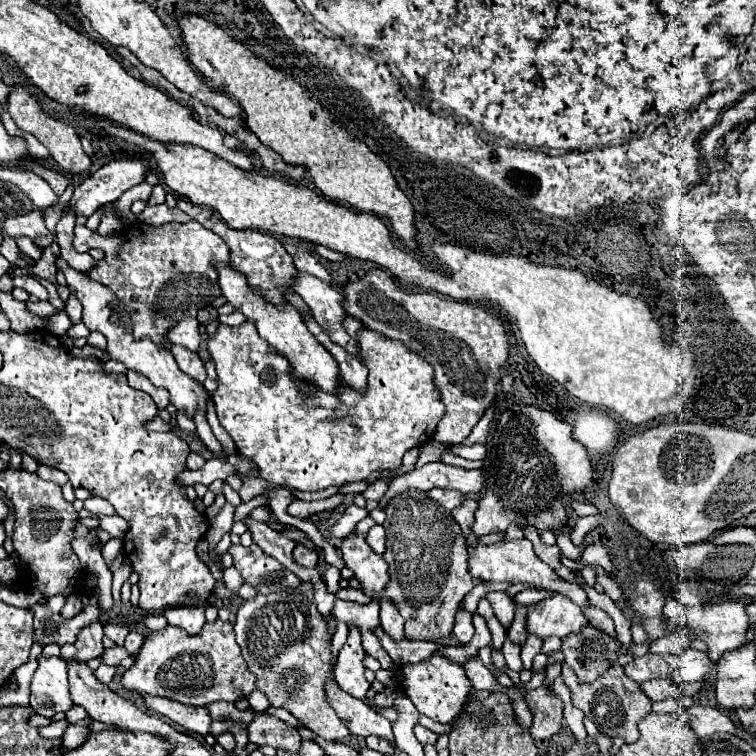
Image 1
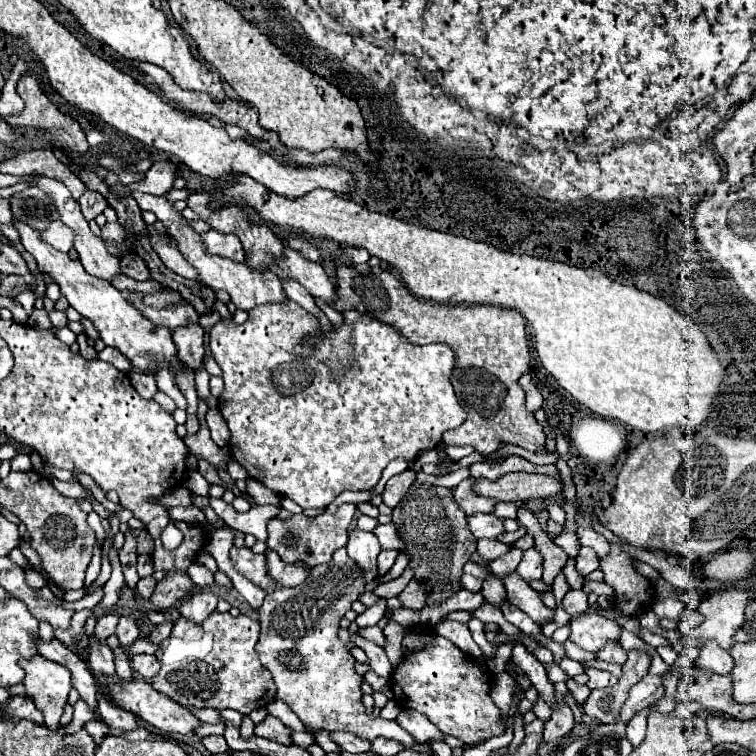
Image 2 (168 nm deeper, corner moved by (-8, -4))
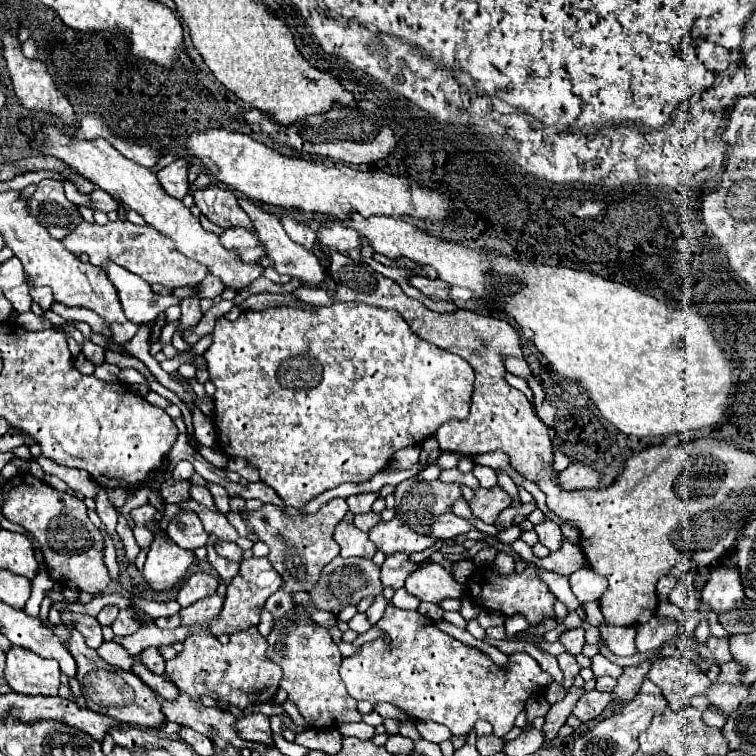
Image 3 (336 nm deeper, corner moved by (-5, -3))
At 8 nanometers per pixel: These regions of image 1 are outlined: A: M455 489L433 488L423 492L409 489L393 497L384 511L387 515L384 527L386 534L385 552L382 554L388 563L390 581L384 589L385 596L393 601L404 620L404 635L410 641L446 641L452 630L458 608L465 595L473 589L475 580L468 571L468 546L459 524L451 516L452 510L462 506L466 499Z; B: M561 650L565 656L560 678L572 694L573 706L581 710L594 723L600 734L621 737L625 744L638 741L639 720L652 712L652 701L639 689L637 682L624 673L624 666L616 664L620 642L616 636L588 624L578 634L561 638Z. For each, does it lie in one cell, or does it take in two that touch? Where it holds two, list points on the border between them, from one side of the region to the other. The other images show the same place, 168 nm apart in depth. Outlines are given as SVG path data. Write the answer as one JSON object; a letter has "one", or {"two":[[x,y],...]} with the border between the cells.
{"A":{"two":[[426,492],[430,498],[449,511]]},"B":{"two":[[563,662],[581,682],[587,683],[594,681],[614,662]]}}

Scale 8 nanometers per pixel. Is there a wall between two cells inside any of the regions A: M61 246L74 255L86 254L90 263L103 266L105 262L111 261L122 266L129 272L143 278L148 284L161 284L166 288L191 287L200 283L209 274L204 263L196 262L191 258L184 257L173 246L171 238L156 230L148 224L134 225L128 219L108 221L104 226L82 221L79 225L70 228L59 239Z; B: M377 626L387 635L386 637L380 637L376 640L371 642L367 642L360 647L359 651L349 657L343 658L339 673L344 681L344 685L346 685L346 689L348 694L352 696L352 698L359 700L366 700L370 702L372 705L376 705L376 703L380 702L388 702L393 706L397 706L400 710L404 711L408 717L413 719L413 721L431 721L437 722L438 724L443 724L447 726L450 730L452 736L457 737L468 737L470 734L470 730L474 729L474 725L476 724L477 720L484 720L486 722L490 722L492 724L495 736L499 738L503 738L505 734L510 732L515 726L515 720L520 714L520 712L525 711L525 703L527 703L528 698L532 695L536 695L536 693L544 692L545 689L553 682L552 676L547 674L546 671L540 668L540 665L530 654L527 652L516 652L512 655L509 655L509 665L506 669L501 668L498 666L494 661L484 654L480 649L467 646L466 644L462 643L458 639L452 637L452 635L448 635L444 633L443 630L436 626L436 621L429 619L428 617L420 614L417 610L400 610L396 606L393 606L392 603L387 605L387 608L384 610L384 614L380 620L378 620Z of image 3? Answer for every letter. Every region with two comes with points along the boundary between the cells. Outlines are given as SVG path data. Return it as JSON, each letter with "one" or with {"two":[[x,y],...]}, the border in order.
{"A":"one","B":"one"}

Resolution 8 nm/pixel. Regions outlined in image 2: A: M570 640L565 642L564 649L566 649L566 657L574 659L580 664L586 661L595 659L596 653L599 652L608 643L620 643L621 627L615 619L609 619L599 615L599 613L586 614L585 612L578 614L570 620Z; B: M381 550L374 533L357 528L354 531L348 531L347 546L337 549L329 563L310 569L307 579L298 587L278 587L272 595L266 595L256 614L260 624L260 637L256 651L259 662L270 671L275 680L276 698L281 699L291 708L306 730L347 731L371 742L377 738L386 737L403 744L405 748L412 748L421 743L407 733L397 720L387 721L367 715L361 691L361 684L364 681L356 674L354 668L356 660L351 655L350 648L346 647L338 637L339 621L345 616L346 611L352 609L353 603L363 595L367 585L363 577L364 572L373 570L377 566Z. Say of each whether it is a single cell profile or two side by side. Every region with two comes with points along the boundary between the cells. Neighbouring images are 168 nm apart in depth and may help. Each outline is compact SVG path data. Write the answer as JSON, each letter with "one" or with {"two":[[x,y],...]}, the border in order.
{"A":{"two":[[569,641],[582,648],[595,653]]},"B":{"two":[[345,548],[346,554],[364,571]]}}

